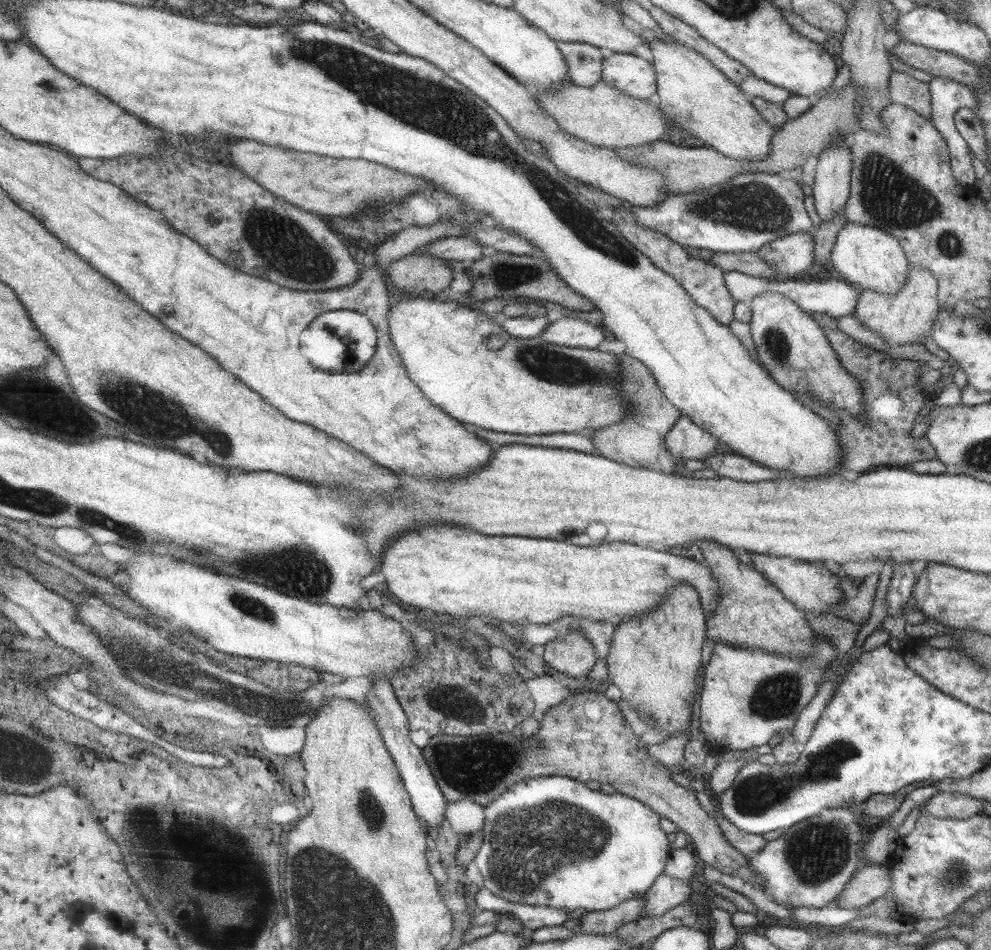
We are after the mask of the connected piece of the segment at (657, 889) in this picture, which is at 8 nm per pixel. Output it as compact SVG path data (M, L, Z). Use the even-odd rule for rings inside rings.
M662 873L645 891L642 916L661 916L675 906L683 904L689 896L694 896L692 892L687 880L683 882Z

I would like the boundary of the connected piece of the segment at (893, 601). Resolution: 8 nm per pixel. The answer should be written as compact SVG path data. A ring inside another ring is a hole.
M908 561L899 563L899 569L892 571L889 587L887 587L887 595L885 595L885 614L887 616L899 616L902 614L904 608L911 598L913 585L915 585L916 578L911 568L909 568Z

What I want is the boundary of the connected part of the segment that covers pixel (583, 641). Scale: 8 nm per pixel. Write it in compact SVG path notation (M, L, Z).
M574 630L543 645L542 658L553 670L581 682L597 661L598 655L582 632Z

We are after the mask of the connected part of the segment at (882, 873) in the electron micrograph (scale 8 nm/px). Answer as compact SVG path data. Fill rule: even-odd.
M869 864L859 872L855 872L833 903L847 910L860 909L873 902L874 898L883 896L889 885L887 864Z

